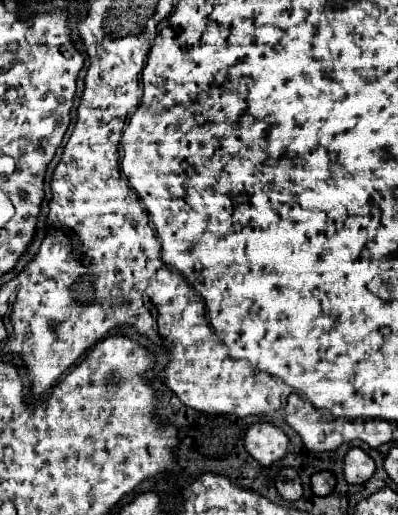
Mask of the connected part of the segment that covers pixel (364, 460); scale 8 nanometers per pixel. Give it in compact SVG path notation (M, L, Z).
M352 447L344 459L344 479L352 485L366 483L374 475L374 461L358 447Z

